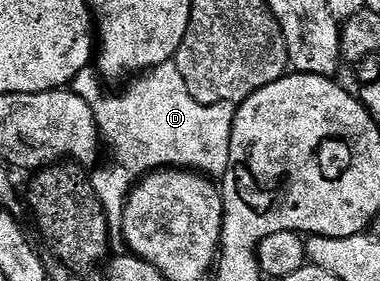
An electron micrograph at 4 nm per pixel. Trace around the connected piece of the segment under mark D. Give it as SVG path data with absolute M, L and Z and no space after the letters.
M171 61L153 67L151 71L139 74L119 95L106 95L103 80L93 66L88 66L74 78L72 90L80 101L92 109L92 117L96 117L98 138L101 146L110 154L110 164L99 166L98 172L90 175L90 183L96 189L96 197L100 197L100 205L108 221L108 237L110 249L114 253L127 250L124 237L124 209L134 186L142 182L142 178L152 171L163 169L185 169L196 171L207 177L221 177L230 168L230 142L234 128L235 104L217 103L204 105L188 93L188 85L184 85L184 77L180 77L180 69Z

